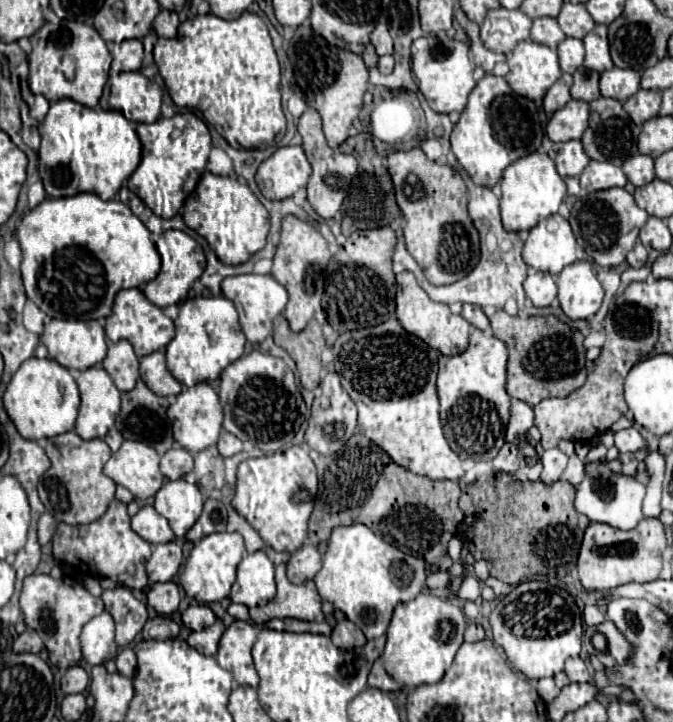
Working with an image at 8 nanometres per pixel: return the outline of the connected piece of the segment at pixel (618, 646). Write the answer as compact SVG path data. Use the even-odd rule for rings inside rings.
M605 620L603 624L599 626L593 626L593 628L587 628L585 636L583 636L583 648L589 652L589 654L595 654L599 658L599 662L609 670L609 668L615 668L615 666L623 666L631 660L631 654L633 654L633 646L631 642L627 642L627 638L623 638L623 632L609 620ZM595 632L601 632L605 634L607 642L609 642L609 648L607 652L597 652L591 644L591 636Z

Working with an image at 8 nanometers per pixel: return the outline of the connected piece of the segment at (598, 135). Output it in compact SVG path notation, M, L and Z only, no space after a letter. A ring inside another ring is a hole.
M601 96L595 102L589 102L589 110L591 110L589 128L585 130L581 142L591 160L611 162L615 166L621 166L627 158L637 154L637 136L639 136L641 128L635 122L631 122L629 114L623 110L619 100Z

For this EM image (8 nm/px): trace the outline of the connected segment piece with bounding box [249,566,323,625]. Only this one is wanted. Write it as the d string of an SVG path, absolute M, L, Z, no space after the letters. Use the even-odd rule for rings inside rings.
M285 566L275 568L277 594L261 609L250 608L249 614L255 624L263 625L272 618L297 618L297 620L315 620L323 622L321 598L315 584L303 582L299 586L291 584L285 576Z

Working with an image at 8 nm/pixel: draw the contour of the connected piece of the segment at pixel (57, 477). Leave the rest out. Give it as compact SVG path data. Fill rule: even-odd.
M65 432L49 438L45 452L51 468L39 480L37 490L47 512L65 524L89 524L101 518L115 498L115 482L103 474L103 466L111 458L109 446L99 438L83 440L77 432Z

